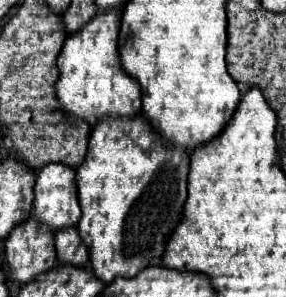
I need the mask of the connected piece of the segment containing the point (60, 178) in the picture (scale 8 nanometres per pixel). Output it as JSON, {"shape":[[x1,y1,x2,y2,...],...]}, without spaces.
{"shape":[[52,163,38,171,34,187,34,217,52,231,74,227,80,219,76,169]]}

